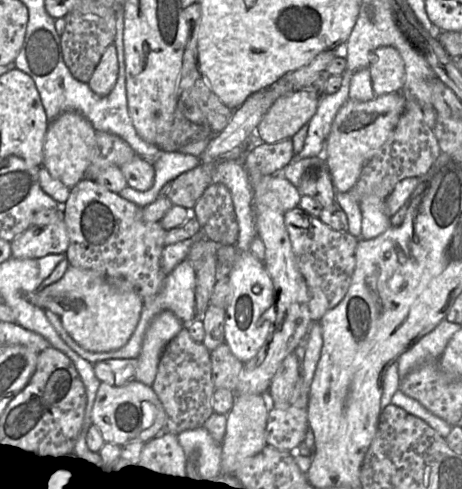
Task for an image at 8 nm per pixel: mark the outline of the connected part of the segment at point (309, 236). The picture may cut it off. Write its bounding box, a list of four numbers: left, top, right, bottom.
[284,207,362,322]

